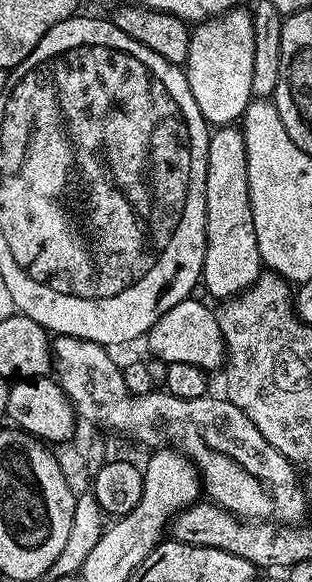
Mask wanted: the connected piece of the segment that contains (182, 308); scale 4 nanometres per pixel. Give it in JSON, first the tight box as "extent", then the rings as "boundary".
{"extent":[147,299,226,371],"boundary":[[[190,299],[175,303],[167,315],[155,323],[147,334],[149,353],[168,363],[191,363],[206,371],[220,370],[226,364],[225,340],[223,331],[219,329],[219,319],[216,312],[208,309],[201,301]]]}

